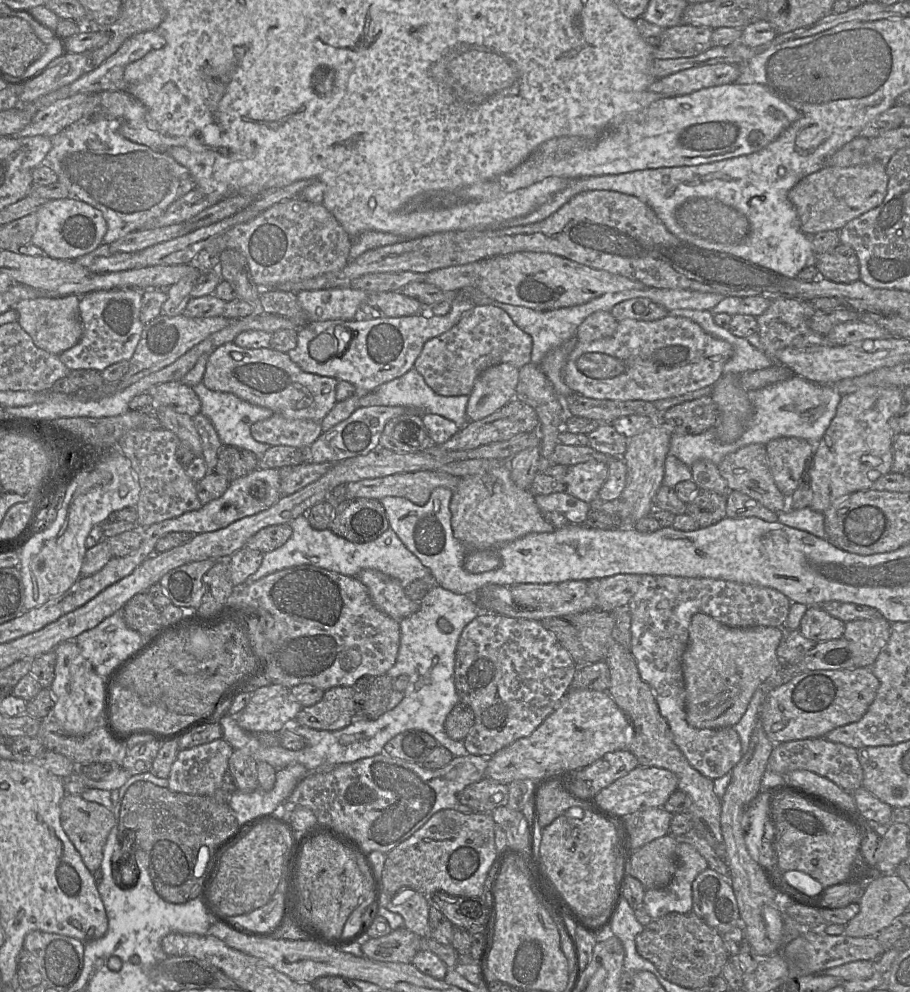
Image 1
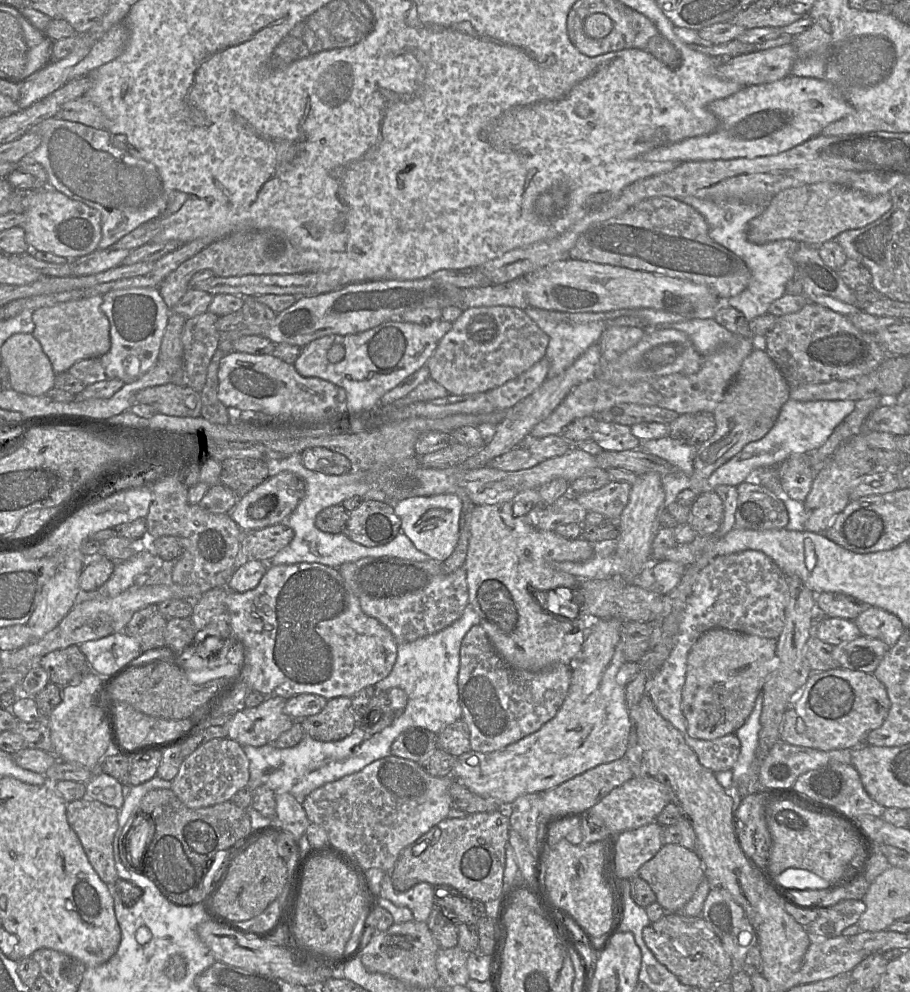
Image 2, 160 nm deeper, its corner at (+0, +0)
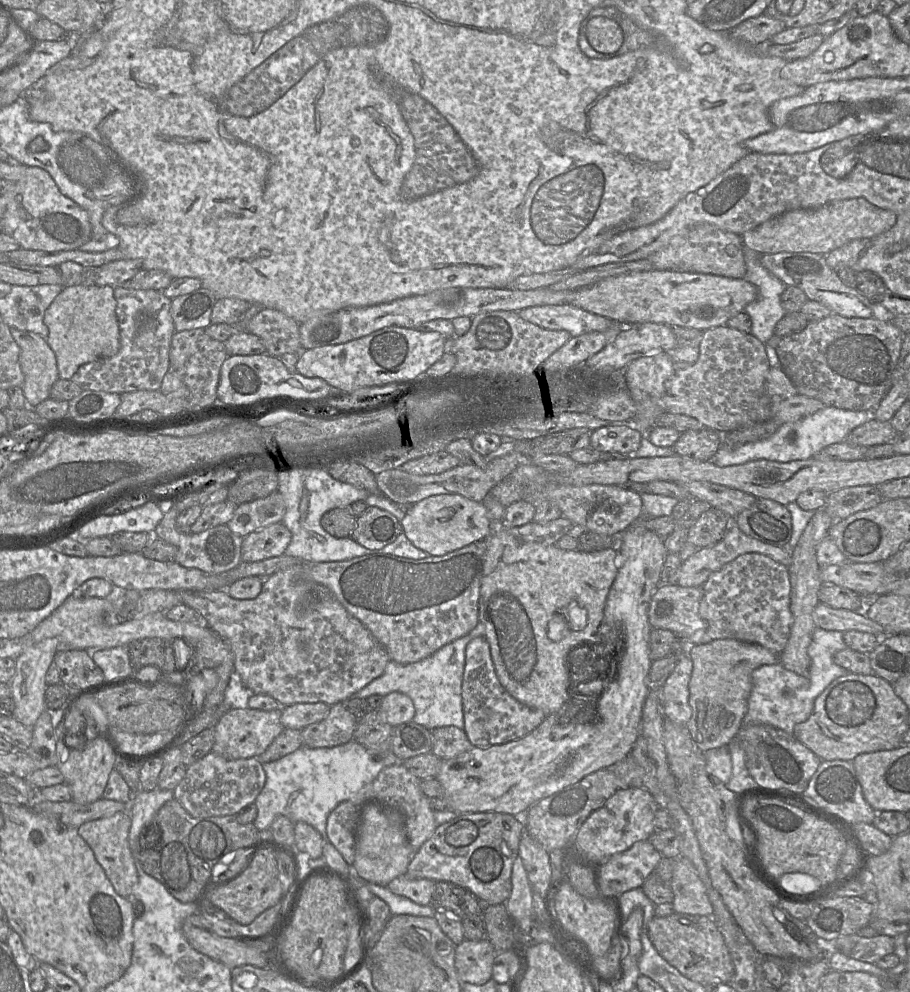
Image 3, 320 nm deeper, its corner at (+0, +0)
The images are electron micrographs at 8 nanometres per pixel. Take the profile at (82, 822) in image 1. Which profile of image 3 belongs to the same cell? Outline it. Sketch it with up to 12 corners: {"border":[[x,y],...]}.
{"border":[[130,816],[81,824],[115,892],[132,898],[138,881],[129,847]]}

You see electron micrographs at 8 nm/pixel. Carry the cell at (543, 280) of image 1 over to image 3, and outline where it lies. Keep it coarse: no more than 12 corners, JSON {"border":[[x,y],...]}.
{"border":[[654,269],[575,290],[617,324],[705,331],[743,312],[744,278]]}

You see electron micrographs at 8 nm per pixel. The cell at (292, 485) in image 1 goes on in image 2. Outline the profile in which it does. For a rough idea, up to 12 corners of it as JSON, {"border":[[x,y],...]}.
{"border":[[283,471],[239,497],[230,517],[244,533],[285,523],[305,482]]}

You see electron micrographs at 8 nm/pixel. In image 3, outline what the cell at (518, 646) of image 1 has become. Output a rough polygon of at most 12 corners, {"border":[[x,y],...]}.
{"border":[[484,636],[466,646],[464,731],[480,748],[547,716],[504,689]]}

